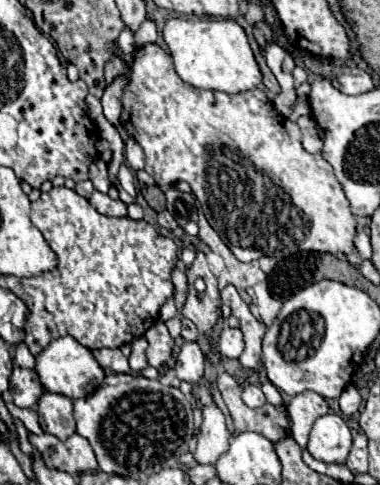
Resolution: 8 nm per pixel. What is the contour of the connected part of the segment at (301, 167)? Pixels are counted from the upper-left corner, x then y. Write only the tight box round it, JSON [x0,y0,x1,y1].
[121,44,357,262]

